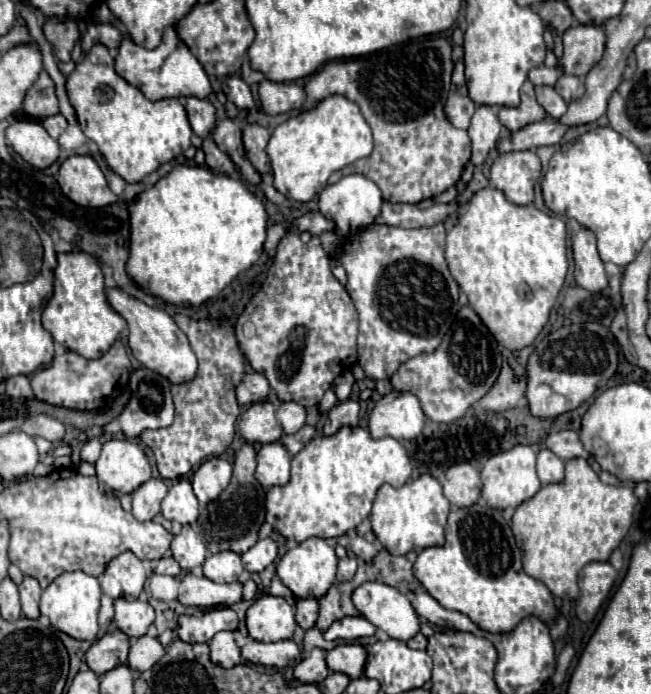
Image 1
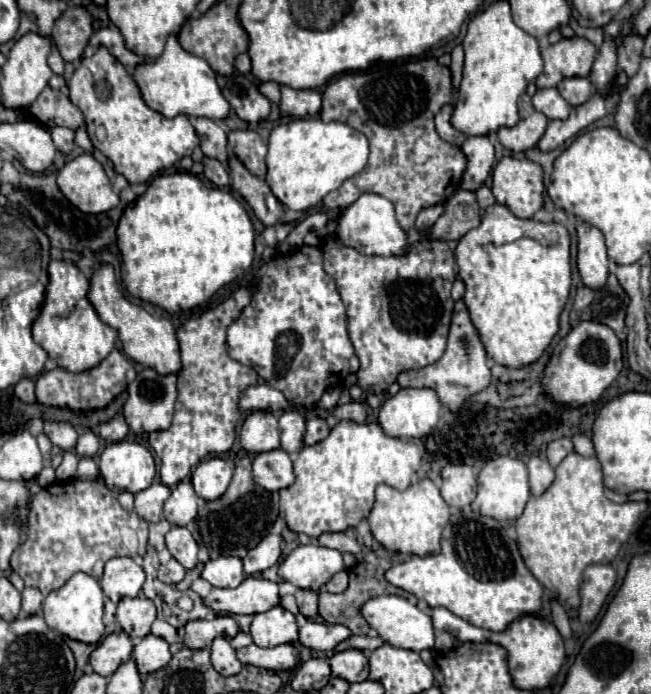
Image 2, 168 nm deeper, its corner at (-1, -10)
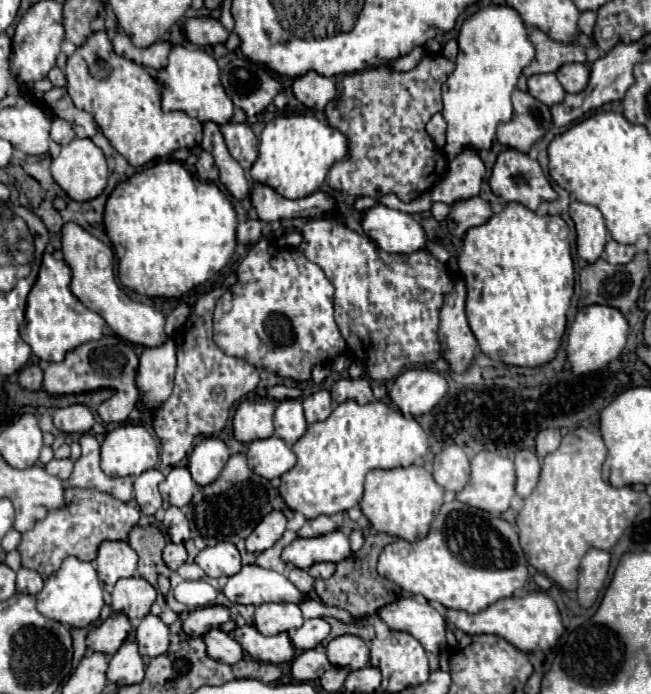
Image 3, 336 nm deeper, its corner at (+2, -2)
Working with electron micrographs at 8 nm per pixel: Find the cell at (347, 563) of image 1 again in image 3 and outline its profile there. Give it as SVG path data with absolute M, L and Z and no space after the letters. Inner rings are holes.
M318 562L318 564L312 564L308 568L308 574L312 578L330 578L334 574L334 570L336 570L336 564L332 564L332 562Z

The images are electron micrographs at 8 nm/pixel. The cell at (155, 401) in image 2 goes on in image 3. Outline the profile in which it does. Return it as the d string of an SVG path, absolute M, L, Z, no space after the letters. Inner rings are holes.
M168 338L164 344L144 348L140 356L140 368L136 384L146 394L148 406L160 406L172 392L172 380L176 372L176 344Z

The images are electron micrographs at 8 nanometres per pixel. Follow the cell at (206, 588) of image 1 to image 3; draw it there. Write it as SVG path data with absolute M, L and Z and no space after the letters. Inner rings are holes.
M256 564L242 566L242 570L230 576L222 588L226 598L234 604L264 604L264 602L294 602L302 604L310 600L300 592L286 576L260 568Z

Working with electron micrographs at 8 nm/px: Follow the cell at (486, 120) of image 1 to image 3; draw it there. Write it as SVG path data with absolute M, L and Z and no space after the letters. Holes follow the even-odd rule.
M464 150L464 152L460 152L454 160L450 160L446 176L444 176L430 192L424 192L422 196L418 196L418 200L412 200L410 204L406 204L406 202L400 202L394 194L386 194L382 200L374 200L374 198L362 196L355 201L353 208L356 210L368 210L372 204L382 202L382 204L388 206L388 208L414 214L414 212L426 212L426 210L430 210L430 204L432 204L432 202L438 202L438 200L440 200L440 202L446 202L446 204L450 206L450 204L454 204L454 202L458 202L458 200L468 200L468 198L472 198L472 196L478 196L480 186L482 186L482 176L484 176L484 172L486 172L486 168L484 168L478 152L474 152L474 150Z

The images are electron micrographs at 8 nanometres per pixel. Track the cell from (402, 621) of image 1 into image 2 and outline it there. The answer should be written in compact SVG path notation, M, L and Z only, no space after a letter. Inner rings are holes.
M377 596L373 600L367 600L361 608L361 616L367 620L367 624L383 638L383 642L395 646L395 648L403 648L403 650L413 650L413 652L421 652L421 650L433 650L433 626L431 626L431 618L421 612L415 604L407 602L401 596Z

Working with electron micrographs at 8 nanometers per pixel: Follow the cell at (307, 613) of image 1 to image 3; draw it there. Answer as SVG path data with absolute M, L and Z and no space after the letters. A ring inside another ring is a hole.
M290 568L290 574L288 574L288 580L298 588L298 590L302 590L302 592L310 592L312 590L312 586L314 586L314 578L306 572L306 570L300 570L300 568Z

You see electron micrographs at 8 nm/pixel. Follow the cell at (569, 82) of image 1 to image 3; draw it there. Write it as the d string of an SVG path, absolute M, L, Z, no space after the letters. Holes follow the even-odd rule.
M564 64L556 76L566 92L582 92L588 84L590 70L584 64Z

